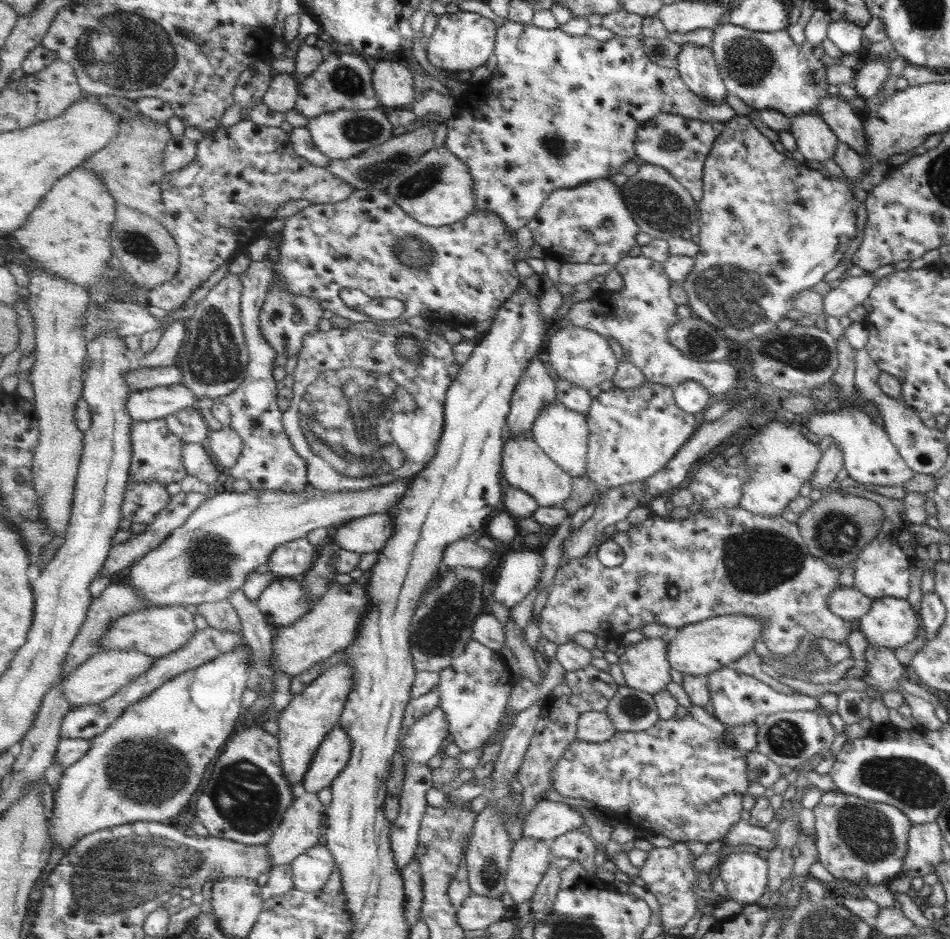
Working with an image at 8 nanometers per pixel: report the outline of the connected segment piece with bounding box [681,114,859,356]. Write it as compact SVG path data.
M736 114L734 119L730 119L725 124L724 132L721 133L714 141L711 151L708 153L704 161L703 171L703 197L699 206L699 225L700 232L698 238L700 242L698 246L701 248L699 253L693 259L695 260L692 274L688 280L681 285L688 294L688 306L692 308L692 315L700 320L704 320L706 324L722 331L726 338L730 338L734 344L741 344L735 346L735 354L742 356L744 348L747 346L748 341L760 338L764 334L774 330L778 330L777 323L784 320L787 312L793 308L793 296L801 290L811 289L812 286L818 284L823 280L824 276L833 268L838 266L838 263L844 256L844 253L851 245L854 237L856 237L856 209L859 203L848 188L848 184L843 180L836 177L825 178L819 171L811 170L806 166L805 161L798 156L794 158L787 158L784 153L776 151L773 147L773 142L767 137L764 137L754 125L748 116Z

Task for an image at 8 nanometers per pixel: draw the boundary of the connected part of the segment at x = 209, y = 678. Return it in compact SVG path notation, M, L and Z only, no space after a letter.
M242 644L234 653L221 655L213 662L189 670L168 681L147 699L129 706L124 714L104 733L93 738L90 752L64 770L55 794L51 837L65 852L88 834L138 821L168 822L184 816L192 796L200 790L210 764L221 755L234 734L238 720L246 711L242 698L256 675L254 649Z

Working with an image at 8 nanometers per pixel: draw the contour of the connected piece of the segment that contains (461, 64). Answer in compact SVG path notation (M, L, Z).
M458 11L446 13L436 26L432 38L427 42L429 60L438 69L458 73L458 71L475 71L481 66L493 66L497 52L499 27L496 22L478 14L478 12Z

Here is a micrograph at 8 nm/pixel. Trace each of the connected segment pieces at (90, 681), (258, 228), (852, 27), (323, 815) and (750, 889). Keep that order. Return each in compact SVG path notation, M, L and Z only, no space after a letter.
M108 649L76 669L63 684L63 692L74 708L91 703L101 703L114 697L120 689L130 685L135 678L143 676L150 669L154 669L156 662L158 662L158 658L142 651Z
M248 118L241 120L239 123L231 127L220 126L218 129L209 132L199 142L199 153L197 159L192 162L192 165L187 168L168 173L164 178L163 197L168 212L168 217L164 220L164 223L179 242L181 248L181 269L174 280L157 286L155 289L150 291L151 304L160 309L165 309L166 311L180 311L180 308L184 309L184 306L190 302L192 294L202 286L202 282L208 282L208 280L212 278L212 274L214 274L216 270L220 270L220 268L222 268L222 264L227 264L229 260L232 261L247 245L256 238L262 237L262 230L264 230L272 220L277 218L277 214L285 202L290 202L291 200L296 199L311 200L318 204L336 204L337 202L348 200L356 191L357 189L352 185L352 183L348 183L346 180L334 175L329 168L317 166L311 161L311 159L304 158L304 155L301 155L299 151L295 149L294 142L291 140L291 133L286 132L286 130L283 130L280 127L264 126Z
M844 18L831 21L828 25L828 39L842 53L858 54L867 45L862 27Z
M304 790L299 793L295 805L288 809L287 816L284 817L284 824L276 831L274 838L267 843L271 847L275 866L291 864L312 847L321 844L323 828L327 826L329 820L328 810L329 807L322 804L317 793L307 793Z
M738 852L722 857L715 874L724 882L728 898L756 905L767 890L768 863L756 853Z

